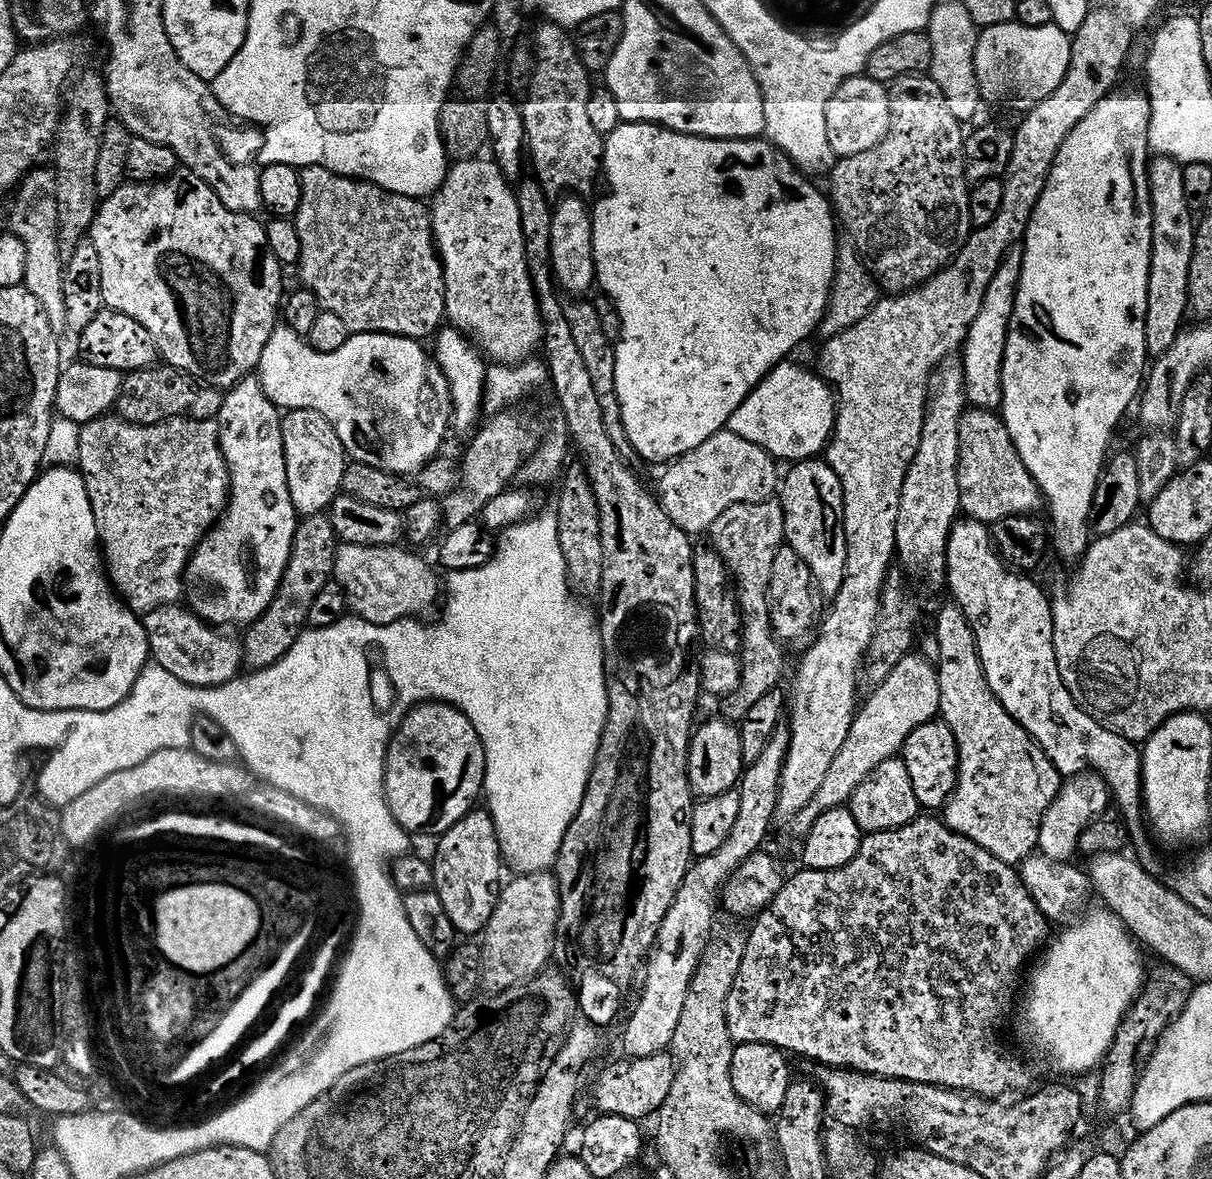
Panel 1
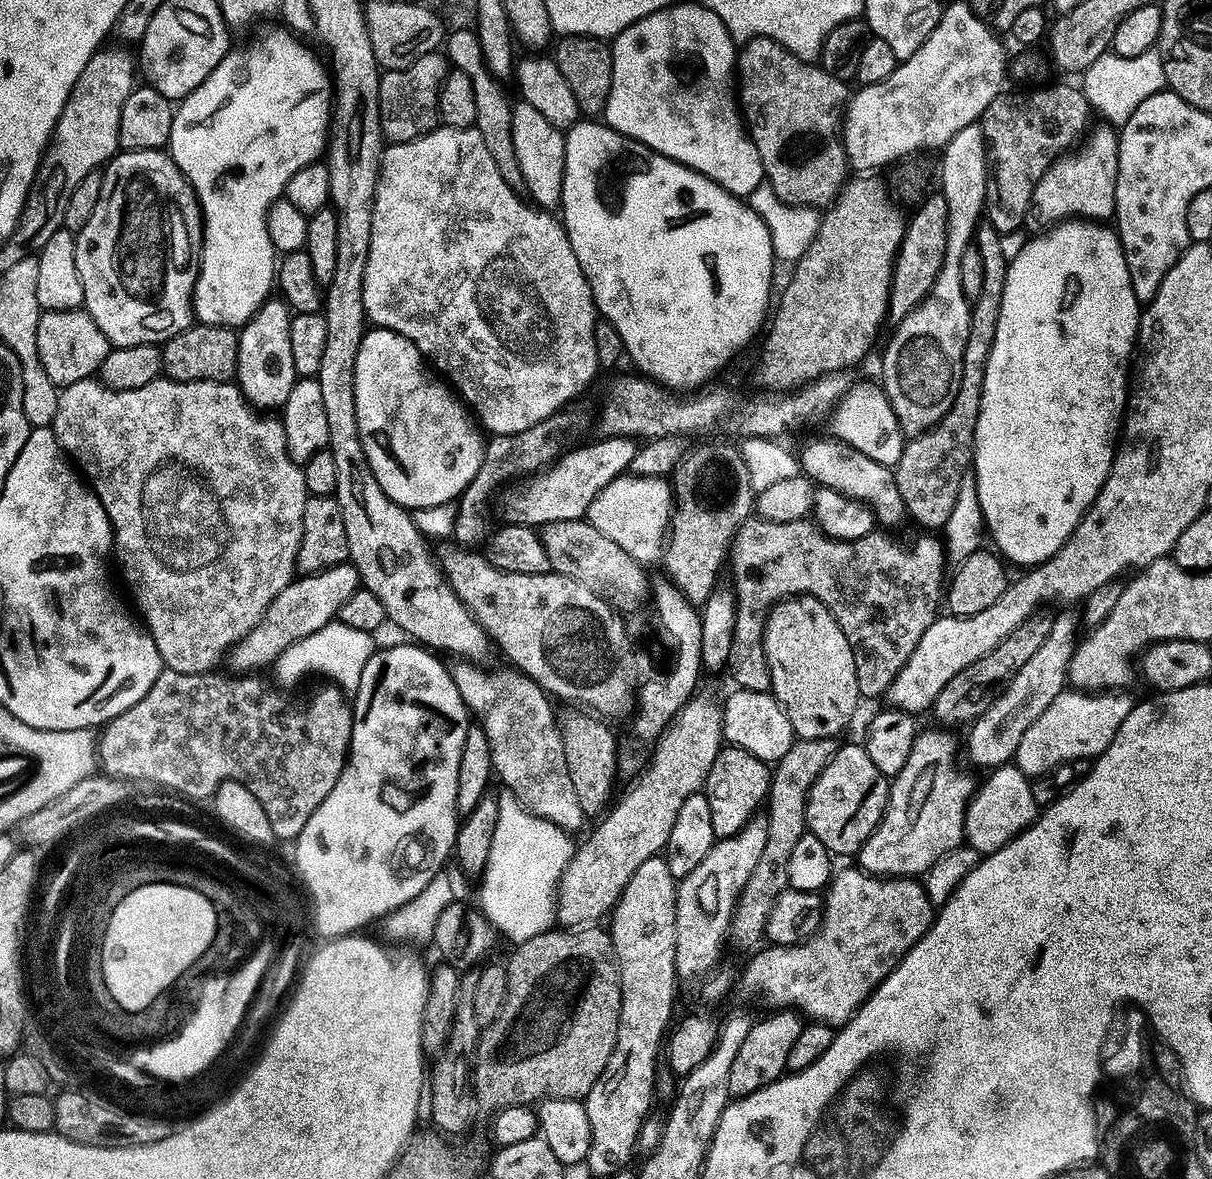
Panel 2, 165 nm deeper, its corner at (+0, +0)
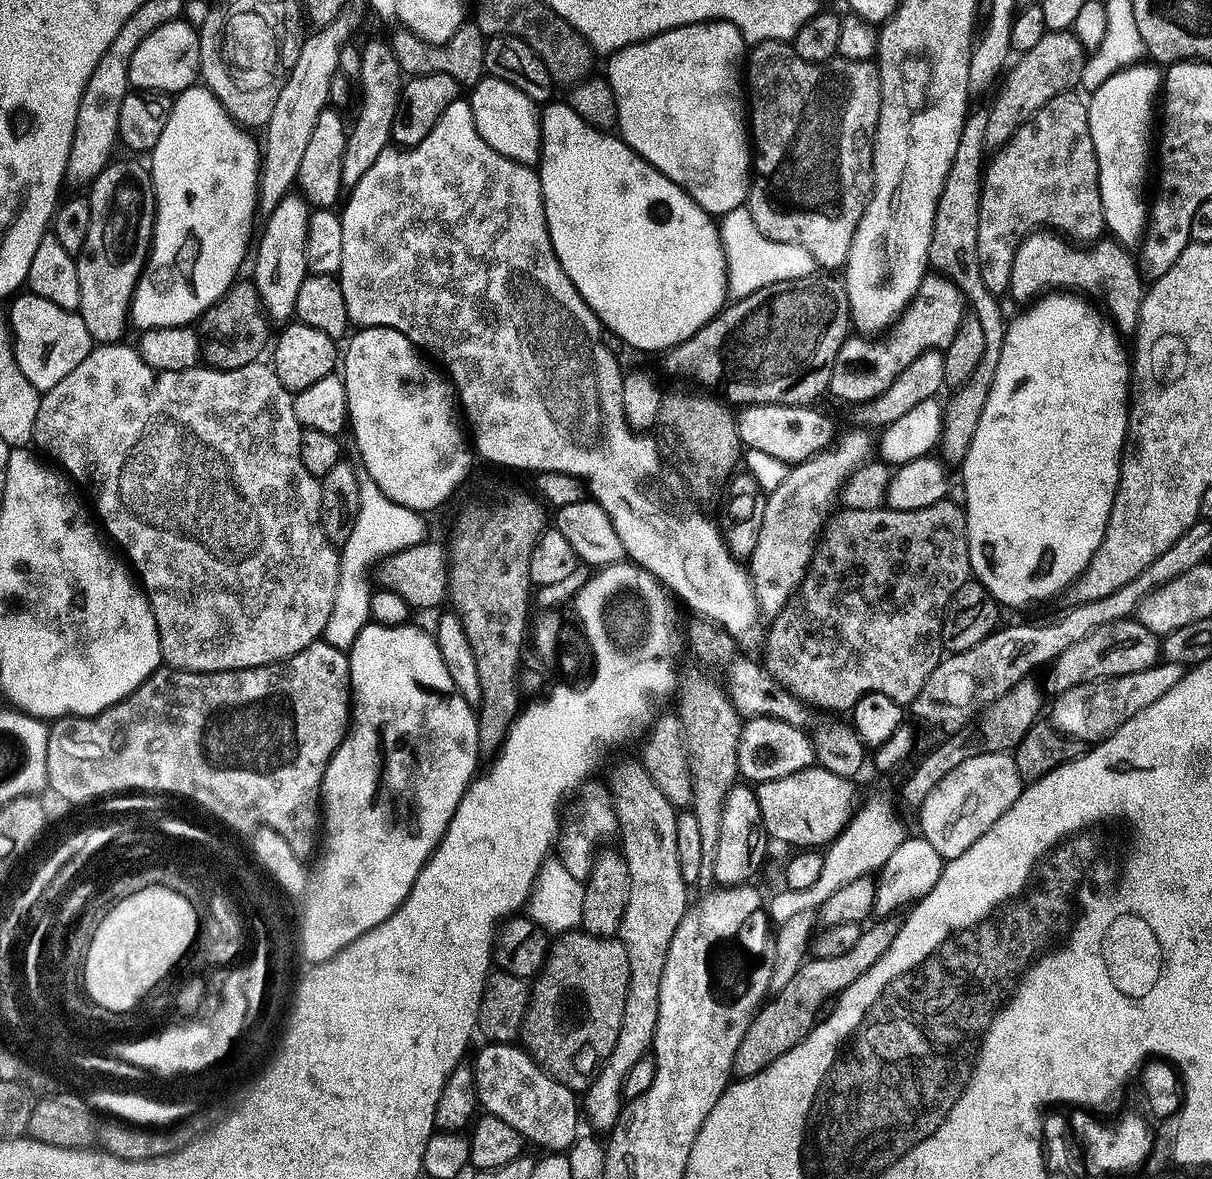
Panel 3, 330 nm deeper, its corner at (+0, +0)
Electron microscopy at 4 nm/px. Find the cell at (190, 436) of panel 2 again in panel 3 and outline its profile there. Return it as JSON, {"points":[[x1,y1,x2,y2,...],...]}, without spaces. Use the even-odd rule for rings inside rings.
{"points":[[121,342,93,347,86,362,82,362,82,366,78,366,70,378,58,382,54,390,43,393,35,447,45,457,53,456,57,460,55,463,81,489,89,488,92,491,92,496,96,499,95,515,98,520,100,515,99,523,103,531,111,537,114,544,116,539,117,549,124,548,123,555,127,563,134,569,139,583,148,594,160,631,162,660,167,667,181,668,184,672,239,672,293,660,323,637,340,593,342,571,341,549,328,541,326,530,322,526,322,483,302,464,305,429,298,422,298,414,294,414,293,393,282,386,274,368,267,363,264,365,264,362,229,372,220,372,207,366,186,369,182,373,156,372,143,360,135,347,127,348,126,345,127,343],[140,520,192,520,192,540,180,540,180,536,156,532,156,528,148,528,148,524,140,524],[200,544,224,544,224,556,228,556,228,564,212,560,212,556,208,556]]}

